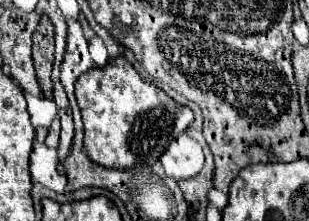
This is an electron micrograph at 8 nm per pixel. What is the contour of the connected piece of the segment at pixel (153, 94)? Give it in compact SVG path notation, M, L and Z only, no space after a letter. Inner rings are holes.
M110 59L102 69L90 69L76 81L76 99L84 119L84 147L94 163L108 169L132 169L138 163L154 165L168 139L182 135L192 123L190 107L176 103L154 83L144 81L124 59ZM158 149L158 157L154 151Z

